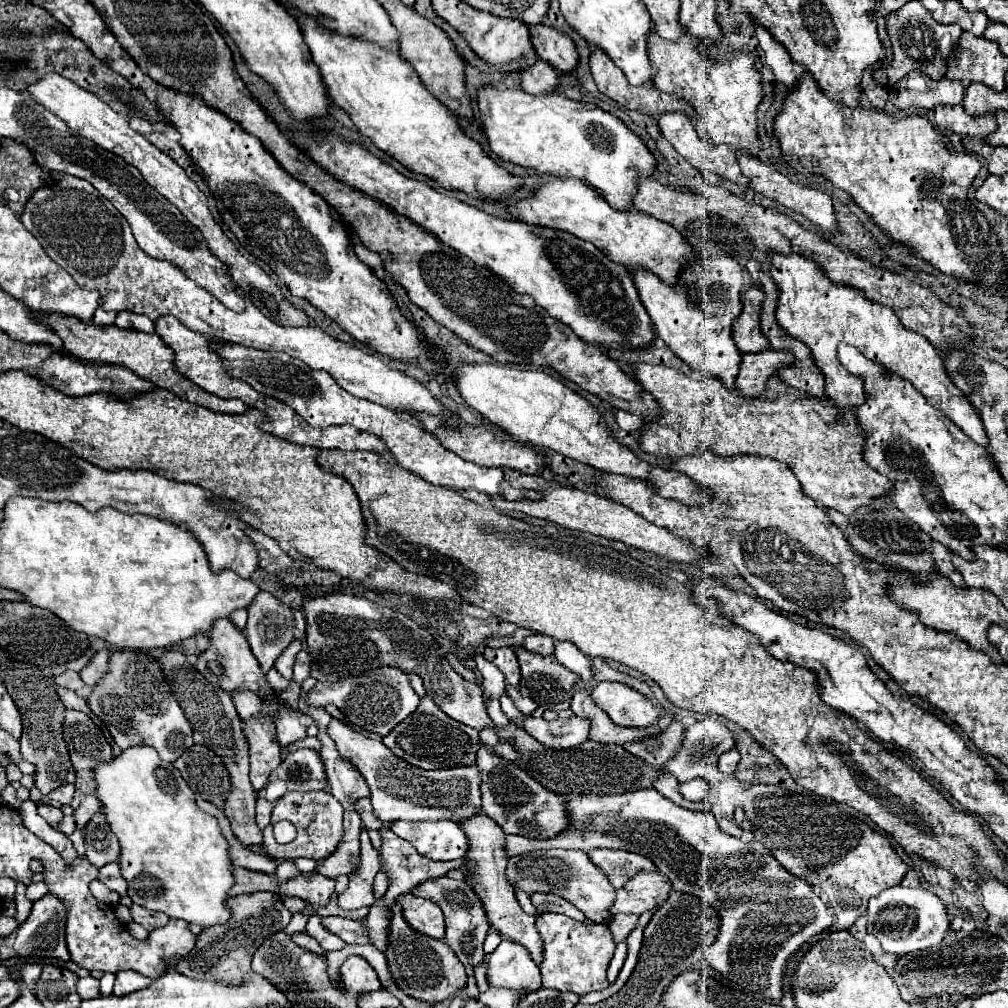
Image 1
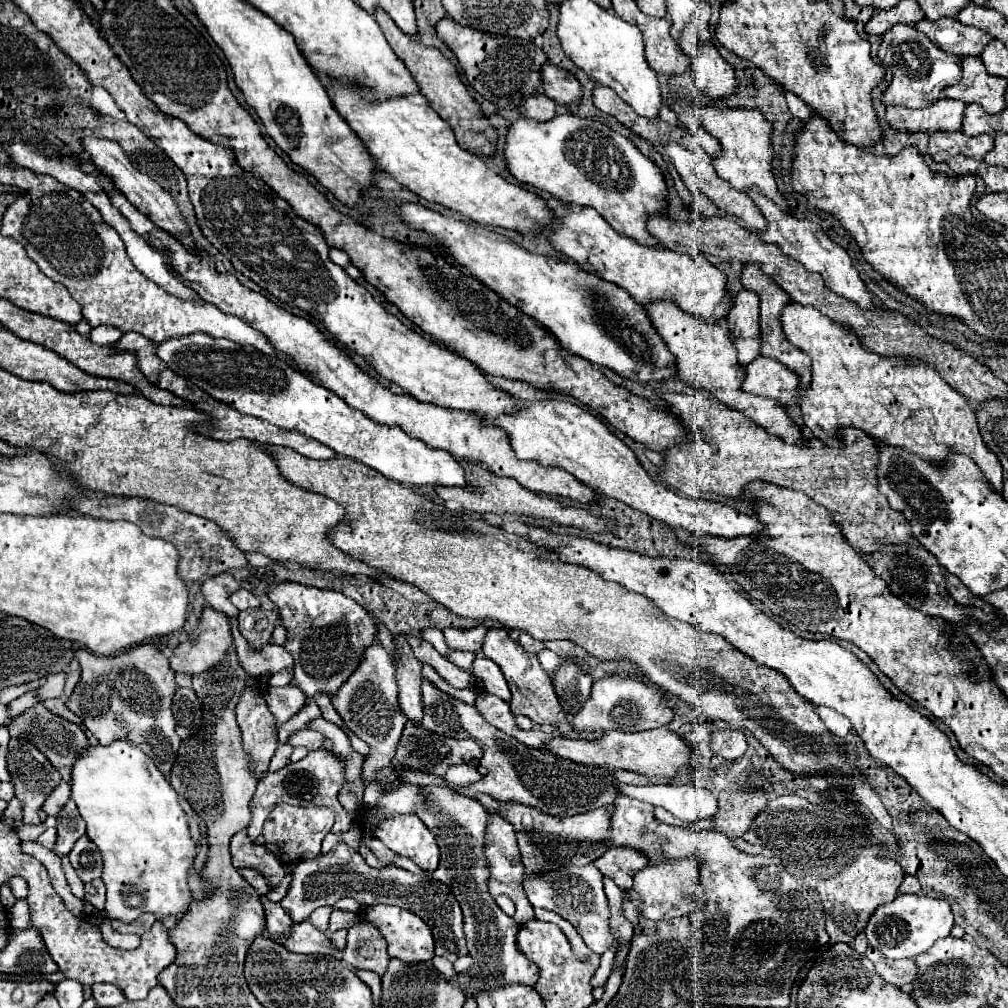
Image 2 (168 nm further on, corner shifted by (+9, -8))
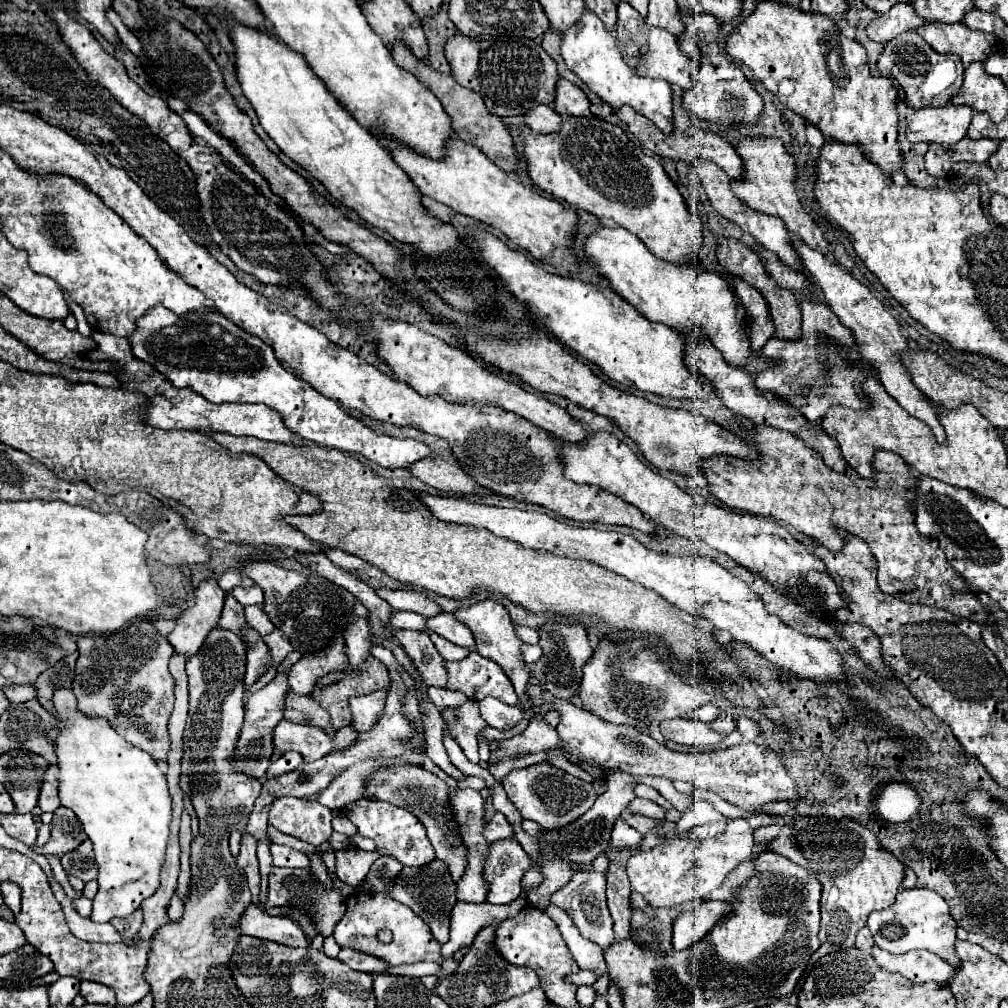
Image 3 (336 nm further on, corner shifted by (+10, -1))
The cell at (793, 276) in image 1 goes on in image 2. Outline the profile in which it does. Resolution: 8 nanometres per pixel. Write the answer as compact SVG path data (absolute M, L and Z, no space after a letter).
M789 303L783 313L783 331L789 337L793 345L797 345L801 351L805 351L813 361L813 379L809 387L801 393L801 413L805 427L811 429L813 437L821 439L823 443L829 443L831 447L841 447L843 441L839 439L839 429L843 427L857 427L877 439L879 443L887 443L893 447L901 447L923 461L931 461L933 465L943 465L947 455L951 451L957 451L961 455L971 457L981 473L985 475L985 481L989 481L991 489L1001 495L1003 489L1003 469L997 459L997 455L985 447L979 425L977 425L977 405L973 401L967 401L961 397L955 389L951 389L937 371L933 371L927 365L921 365L921 361L909 363L909 359L887 359L875 353L869 353L861 347L861 341L843 325L835 325L829 317L823 317L815 307L803 307L799 303Z

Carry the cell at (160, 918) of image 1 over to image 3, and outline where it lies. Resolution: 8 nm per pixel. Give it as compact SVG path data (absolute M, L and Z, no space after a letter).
M136 910L134 914L130 914L128 918L112 918L110 924L124 936L124 938L132 938L138 934L140 926L144 924L144 916L140 910Z

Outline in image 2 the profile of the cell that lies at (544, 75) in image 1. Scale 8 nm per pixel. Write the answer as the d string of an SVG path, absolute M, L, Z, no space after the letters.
M545 95L527 97L525 103L521 105L521 113L523 117L535 119L535 121L551 121L553 115L557 115L557 105Z

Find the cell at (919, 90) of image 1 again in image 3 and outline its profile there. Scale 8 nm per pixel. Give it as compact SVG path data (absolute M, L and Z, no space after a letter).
M946 104L942 108L918 108L908 122L906 136L912 142L938 142L950 146L966 136L972 116L974 110L970 106Z

